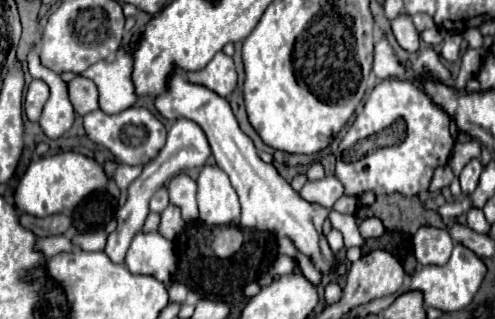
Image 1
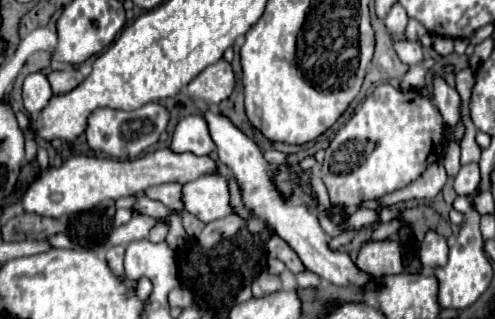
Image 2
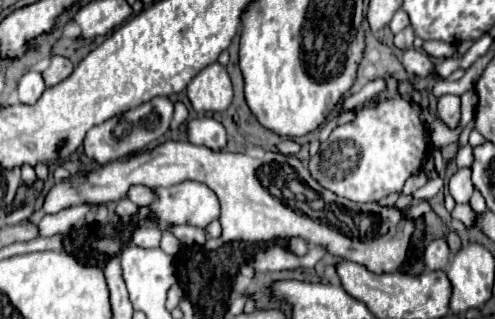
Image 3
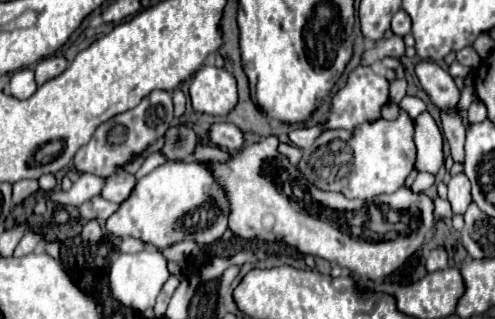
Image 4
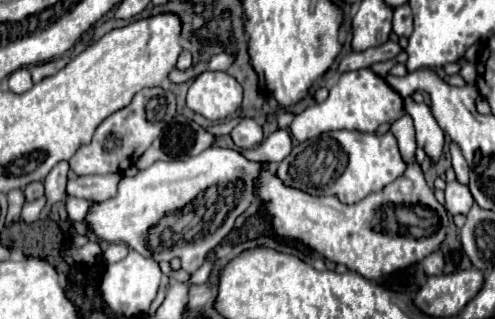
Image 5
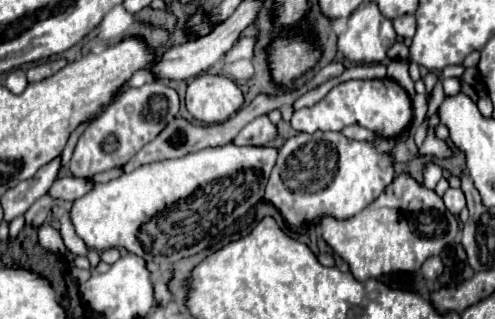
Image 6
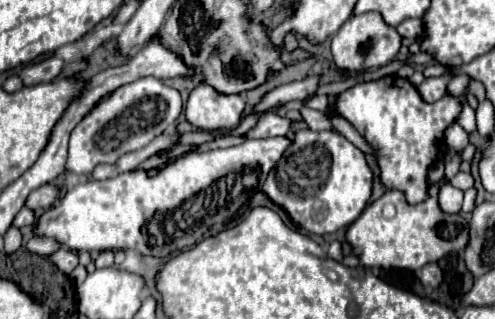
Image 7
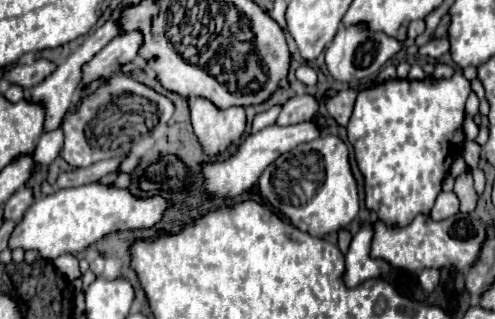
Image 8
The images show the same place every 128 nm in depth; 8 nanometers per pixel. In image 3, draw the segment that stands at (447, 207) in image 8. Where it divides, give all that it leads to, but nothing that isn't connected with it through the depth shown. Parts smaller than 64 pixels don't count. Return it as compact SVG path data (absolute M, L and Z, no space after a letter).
M460 168L452 178L450 178L450 194L458 204L464 204L470 200L472 192L474 192L474 184L472 184L472 170L470 168Z

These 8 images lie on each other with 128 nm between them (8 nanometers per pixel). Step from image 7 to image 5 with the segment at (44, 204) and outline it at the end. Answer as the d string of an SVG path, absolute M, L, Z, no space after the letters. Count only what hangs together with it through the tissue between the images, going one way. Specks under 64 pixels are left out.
M106 174L106 176L70 176L66 192L76 198L86 198L92 202L108 200L116 196L116 188L122 180L122 174Z

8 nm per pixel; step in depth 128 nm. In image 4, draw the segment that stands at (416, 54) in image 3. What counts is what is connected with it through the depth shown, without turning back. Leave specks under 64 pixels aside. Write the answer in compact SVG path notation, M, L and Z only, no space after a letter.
M420 60L414 66L414 72L416 72L422 88L428 92L430 100L440 110L456 110L460 90L454 84L454 78L444 68L440 68L434 60Z

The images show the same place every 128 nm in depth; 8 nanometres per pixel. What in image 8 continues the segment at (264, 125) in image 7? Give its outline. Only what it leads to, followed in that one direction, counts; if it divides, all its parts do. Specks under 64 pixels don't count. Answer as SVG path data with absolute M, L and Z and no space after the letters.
M310 94L294 96L284 104L284 108L276 120L276 126L292 126L292 124L306 122L314 116L316 110L318 110L318 100L314 96L310 96Z

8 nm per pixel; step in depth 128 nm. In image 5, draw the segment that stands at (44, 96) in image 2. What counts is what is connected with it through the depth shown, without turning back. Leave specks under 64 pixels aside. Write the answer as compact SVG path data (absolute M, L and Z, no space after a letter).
M20 68L20 70L16 70L14 74L10 74L10 78L8 78L8 84L10 84L10 90L14 92L14 94L24 94L24 92L28 92L30 88L32 88L32 78L30 78L30 72L26 70L26 68Z

